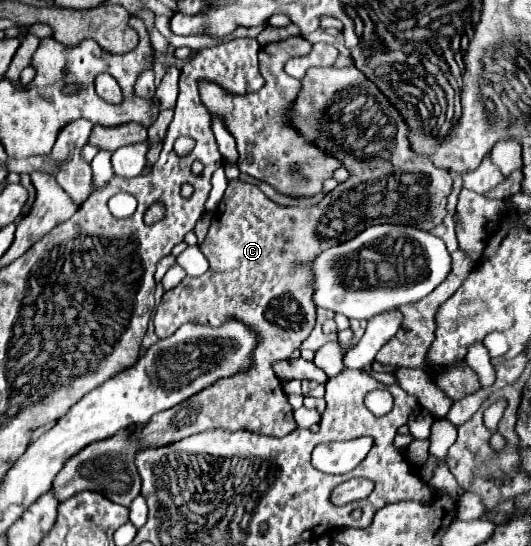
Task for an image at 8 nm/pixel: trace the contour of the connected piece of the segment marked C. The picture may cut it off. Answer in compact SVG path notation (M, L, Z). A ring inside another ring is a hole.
M356 66L348 68L312 68L302 80L302 92L294 104L292 124L310 140L314 140L320 148L328 150L336 158L344 162L350 170L350 178L326 194L312 208L286 208L278 206L264 196L264 192L256 184L234 180L228 184L222 202L218 204L206 240L200 244L200 250L210 262L206 274L198 278L184 278L176 288L164 292L162 302L154 314L154 326L158 338L166 338L174 334L186 322L200 322L212 328L222 326L230 320L240 320L248 328L252 328L258 336L258 346L252 352L252 366L246 372L220 378L212 386L204 388L200 394L180 402L172 410L164 410L164 414L156 414L152 422L140 428L134 438L120 432L112 438L92 442L76 458L70 458L60 474L56 474L56 482L52 482L52 494L56 494L58 502L74 496L82 490L94 490L104 494L108 500L130 506L130 502L140 494L140 478L134 470L134 452L142 446L166 446L178 442L190 434L204 432L210 428L226 428L238 430L246 428L252 432L260 432L266 436L286 436L296 428L292 406L284 394L280 380L276 378L272 366L288 358L294 350L300 348L302 340L312 332L316 320L316 306L312 302L310 288L310 272L308 270L292 270L294 262L310 262L322 250L346 242L366 230L372 224L408 224L418 226L422 230L432 230L446 216L446 198L452 190L452 176L448 170L440 170L428 154L416 154L410 142L410 130L404 122L404 116L380 94L378 86L364 78L364 74Z

